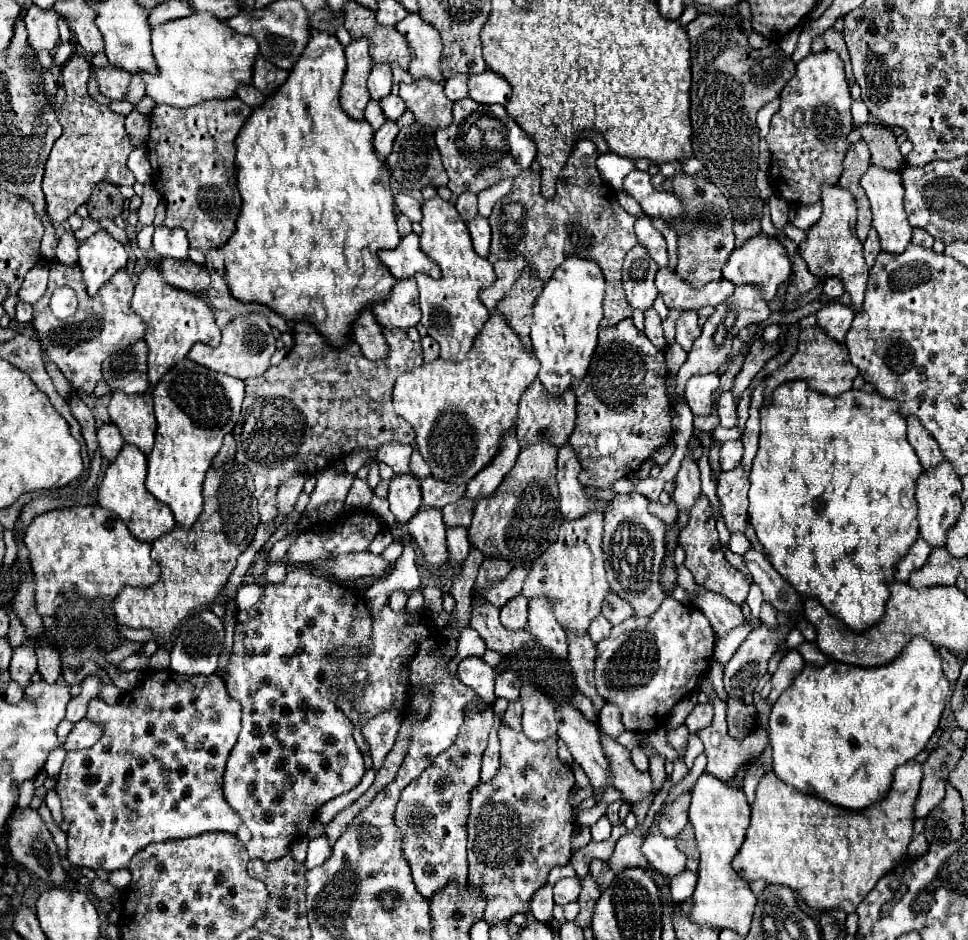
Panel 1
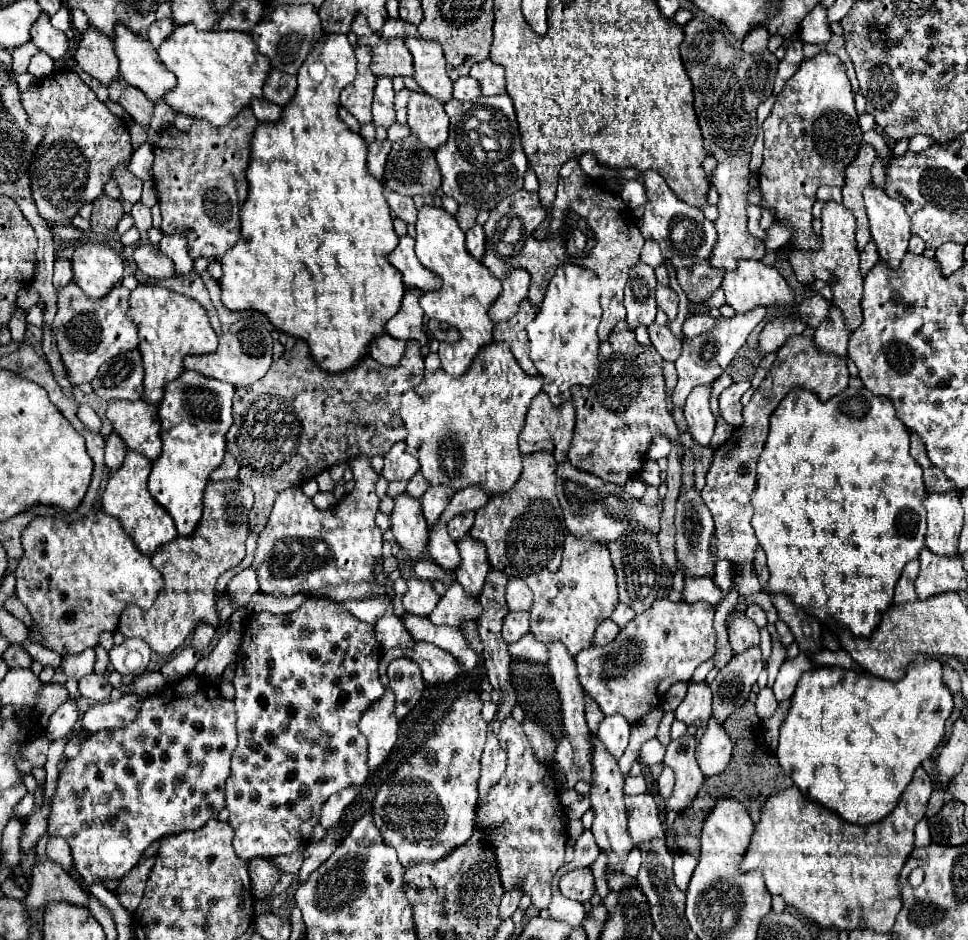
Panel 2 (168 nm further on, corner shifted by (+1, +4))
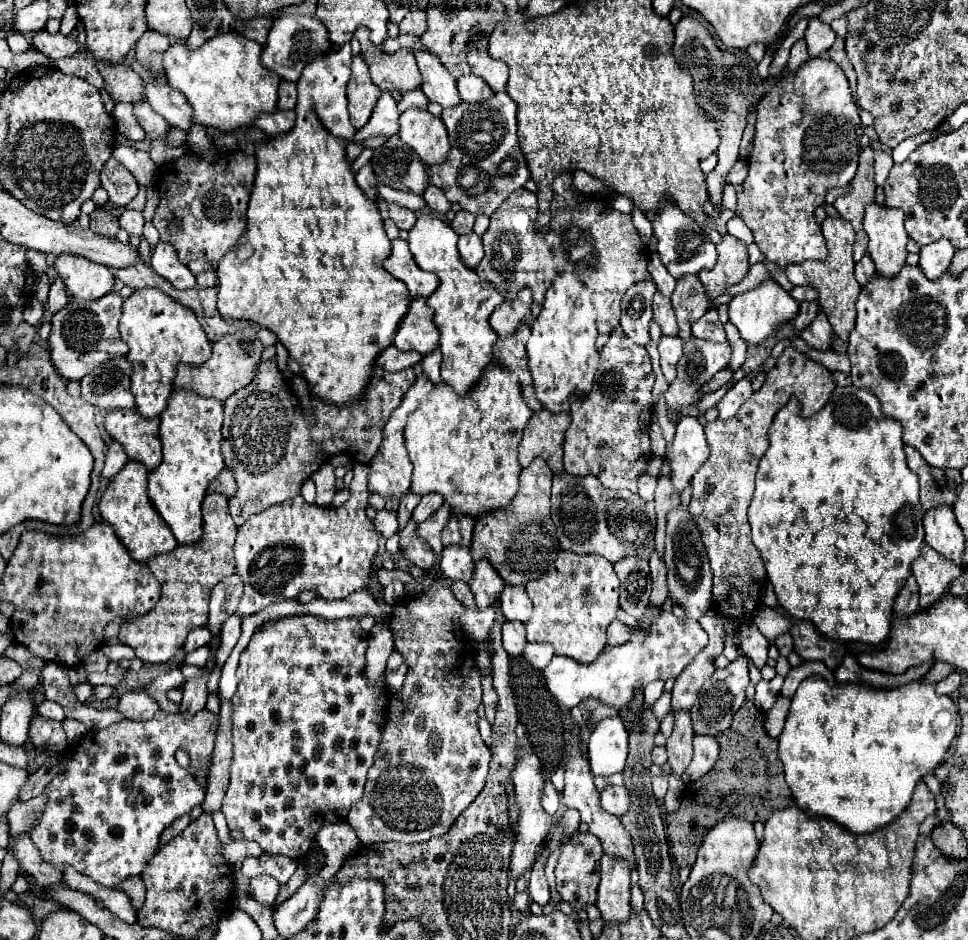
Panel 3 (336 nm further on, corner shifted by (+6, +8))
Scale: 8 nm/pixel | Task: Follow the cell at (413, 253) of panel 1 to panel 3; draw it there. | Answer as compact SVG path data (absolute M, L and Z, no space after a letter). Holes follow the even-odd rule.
M402 239L392 241L392 255L384 261L384 269L402 283L406 283L412 299L414 297L426 299L438 287L438 277L416 265L412 253L408 251L408 243Z

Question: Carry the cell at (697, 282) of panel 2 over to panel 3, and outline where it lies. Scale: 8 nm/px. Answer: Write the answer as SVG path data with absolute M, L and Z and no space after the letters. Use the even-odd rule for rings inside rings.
M688 275L688 277L682 277L678 279L676 283L676 289L672 293L672 307L674 307L674 313L678 317L678 327L680 327L680 337L684 341L690 341L692 339L692 331L690 331L690 325L694 321L698 321L708 309L708 297L702 289L702 283L696 275Z

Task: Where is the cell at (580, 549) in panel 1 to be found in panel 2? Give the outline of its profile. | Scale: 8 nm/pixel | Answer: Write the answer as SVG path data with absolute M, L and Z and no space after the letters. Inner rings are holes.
M571 533L565 537L561 567L555 573L547 569L539 575L531 573L525 577L525 583L533 591L531 631L543 643L561 641L571 655L577 655L593 643L597 623L609 619L613 607L617 605L615 571L607 547L599 545L599 541L573 537Z

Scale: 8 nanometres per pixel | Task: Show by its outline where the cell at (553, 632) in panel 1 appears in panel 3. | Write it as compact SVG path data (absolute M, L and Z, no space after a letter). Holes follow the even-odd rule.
M570 719L570 759L568 759L568 767L566 767L566 787L564 787L564 803L568 807L574 807L580 811L582 815L582 821L590 827L590 833L594 833L602 847L604 847L604 853L612 855L612 857L618 857L618 859L624 859L628 863L630 869L636 869L636 859L634 859L634 853L632 853L632 841L630 841L630 835L626 833L626 829L622 827L620 819L606 813L602 807L600 807L600 801L598 801L598 789L594 787L594 775L590 773L590 763L586 757L580 755L580 731L578 727L572 723Z

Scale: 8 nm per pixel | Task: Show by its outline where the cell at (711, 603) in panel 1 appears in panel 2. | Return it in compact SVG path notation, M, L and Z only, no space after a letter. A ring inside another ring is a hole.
M731 613L729 643L735 653L741 653L751 645L759 645L759 627L745 613Z

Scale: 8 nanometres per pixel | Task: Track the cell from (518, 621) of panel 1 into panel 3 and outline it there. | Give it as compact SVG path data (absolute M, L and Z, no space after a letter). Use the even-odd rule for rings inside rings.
M504 621L502 625L502 647L510 657L518 657L524 653L526 631L520 621Z

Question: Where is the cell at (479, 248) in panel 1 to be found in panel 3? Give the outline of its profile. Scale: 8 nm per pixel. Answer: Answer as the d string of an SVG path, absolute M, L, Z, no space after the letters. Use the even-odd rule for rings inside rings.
M476 233L462 235L462 237L458 239L458 251L460 251L460 257L462 257L464 265L470 267L470 269L476 269L478 263L482 261L482 257L484 257L482 239L480 239Z

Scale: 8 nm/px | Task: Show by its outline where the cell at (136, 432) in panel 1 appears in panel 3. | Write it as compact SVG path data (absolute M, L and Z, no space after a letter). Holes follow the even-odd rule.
M114 409L104 419L104 429L118 441L128 459L142 463L148 471L162 461L162 443L158 439L158 417L142 419L136 409Z

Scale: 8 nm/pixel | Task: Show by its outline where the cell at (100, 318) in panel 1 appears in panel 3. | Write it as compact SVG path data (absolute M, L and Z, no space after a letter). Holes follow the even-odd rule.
M108 293L98 301L78 301L70 303L52 317L50 335L50 359L58 373L68 381L80 381L84 375L92 373L98 365L114 357L124 357L128 353L126 343L120 339L118 319L122 315L122 297L118 293Z

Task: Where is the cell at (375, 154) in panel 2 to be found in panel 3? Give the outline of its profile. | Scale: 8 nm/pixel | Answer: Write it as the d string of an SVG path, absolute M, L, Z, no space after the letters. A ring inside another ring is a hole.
M370 163L364 165L358 175L356 175L356 185L362 189L362 193L368 197L368 199L376 199L378 191L376 191L376 177L372 173L372 167Z

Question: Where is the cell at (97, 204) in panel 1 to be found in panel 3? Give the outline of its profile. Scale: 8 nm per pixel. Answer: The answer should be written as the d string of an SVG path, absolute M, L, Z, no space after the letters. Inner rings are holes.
M96 207L90 213L90 229L94 229L94 233L108 237L108 239L116 239L120 225L118 225L118 217L106 209L106 207Z

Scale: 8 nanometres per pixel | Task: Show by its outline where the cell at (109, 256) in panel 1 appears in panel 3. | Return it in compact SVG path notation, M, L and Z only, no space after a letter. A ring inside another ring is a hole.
M60 255L54 263L54 269L64 281L70 297L80 301L96 301L114 285L112 271L106 265L98 265L86 257Z

